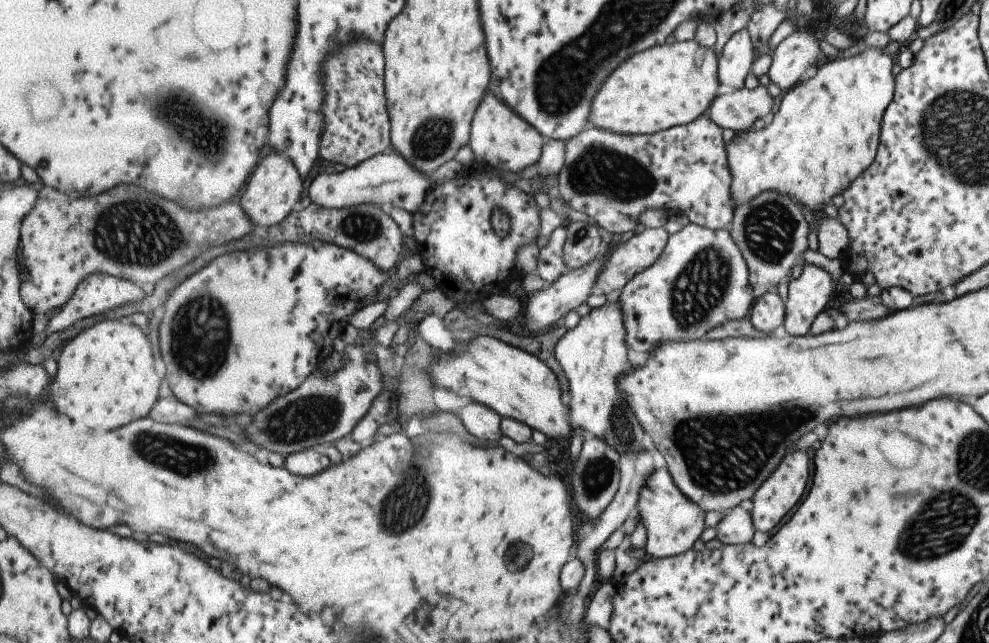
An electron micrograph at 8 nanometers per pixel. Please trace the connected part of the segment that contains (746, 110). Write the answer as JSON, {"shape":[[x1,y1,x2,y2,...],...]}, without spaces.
{"shape":[[760,83,753,89,739,88,732,94,716,96,707,109,708,118,714,122,720,129,729,128,733,132,748,131,753,128,752,124,757,118,767,116,773,106,773,97,771,97,765,86]]}

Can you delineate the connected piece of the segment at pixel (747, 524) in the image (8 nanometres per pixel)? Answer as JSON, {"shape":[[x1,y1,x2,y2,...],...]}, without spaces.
{"shape":[[739,506,725,512,714,527,718,539,728,545,747,544,755,532,750,514]]}

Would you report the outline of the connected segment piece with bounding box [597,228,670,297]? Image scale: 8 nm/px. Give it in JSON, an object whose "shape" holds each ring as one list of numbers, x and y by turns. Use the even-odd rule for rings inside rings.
{"shape":[[663,228,636,231,608,259,597,286,610,297,621,292,635,276,659,260,669,239,670,235]]}

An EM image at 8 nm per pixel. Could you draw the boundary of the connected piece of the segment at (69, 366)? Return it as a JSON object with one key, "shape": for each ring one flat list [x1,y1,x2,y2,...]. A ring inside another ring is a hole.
{"shape":[[125,317,102,321,83,329,64,344,47,400,51,400,51,404,55,400,59,412,67,414,75,423,85,422,87,426,101,430,105,428,105,422,109,422,109,430,115,430,119,426,149,416,149,412,160,399,159,388,161,388,161,376,155,370,153,344,147,340,147,336,137,324,133,324,129,317]]}

